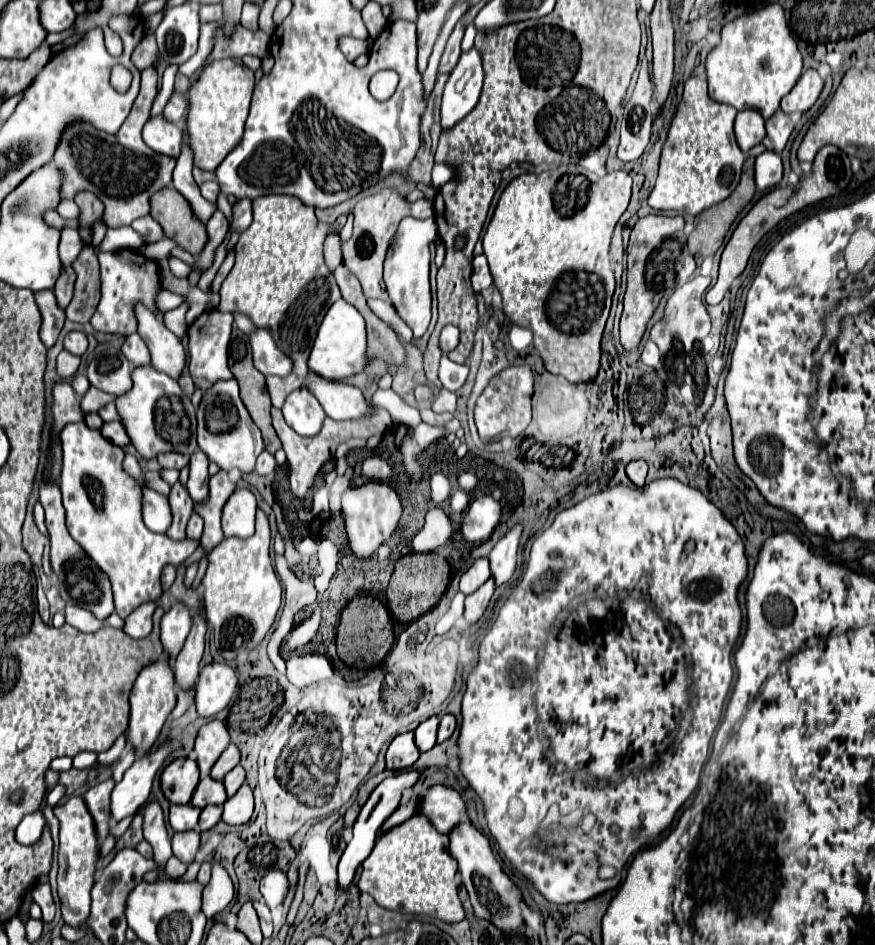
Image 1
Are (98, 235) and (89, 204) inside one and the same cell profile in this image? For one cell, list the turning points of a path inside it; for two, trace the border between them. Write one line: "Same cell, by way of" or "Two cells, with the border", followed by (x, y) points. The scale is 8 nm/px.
Two cells, with the border (91, 245), (91, 225), (97, 219), (102, 218)

